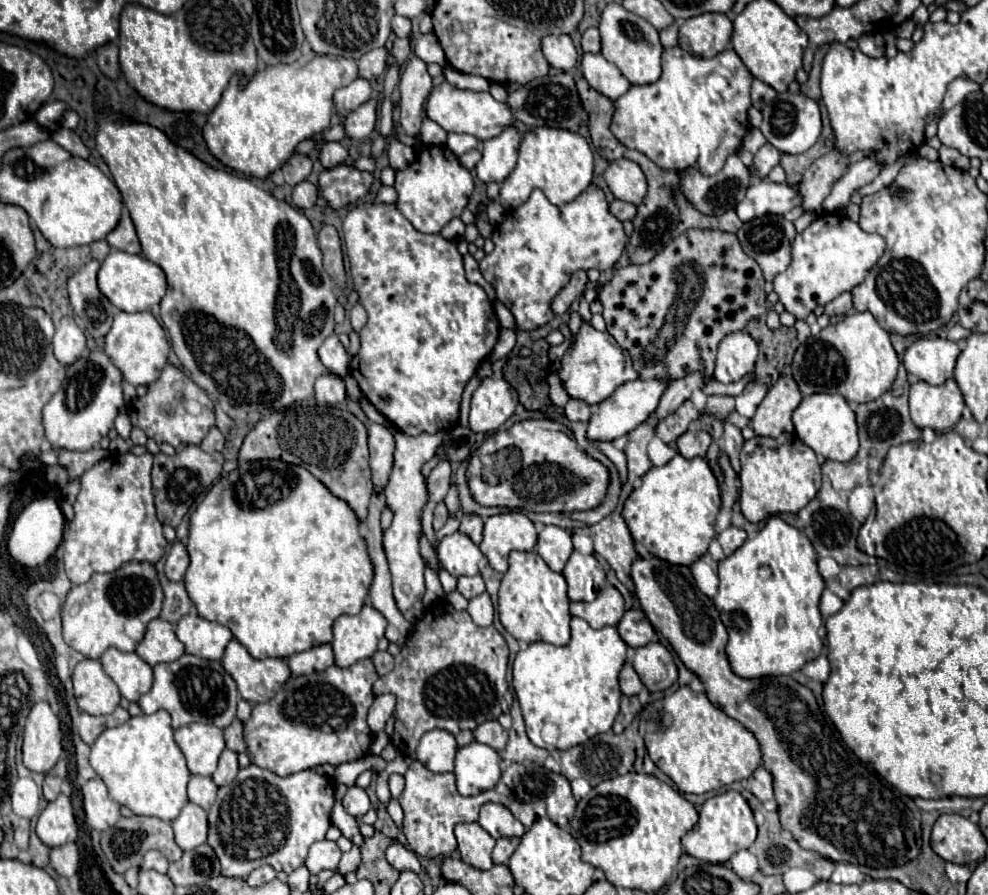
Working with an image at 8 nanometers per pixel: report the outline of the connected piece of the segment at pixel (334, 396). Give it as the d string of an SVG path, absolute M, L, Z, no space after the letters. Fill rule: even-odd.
M327 371L325 375L317 377L315 397L317 397L317 403L323 403L323 405L333 405L333 403L345 401L347 395L345 395L343 379L337 377L337 373L333 373L333 371Z

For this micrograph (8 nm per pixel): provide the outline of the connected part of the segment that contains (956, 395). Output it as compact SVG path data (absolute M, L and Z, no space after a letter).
M955 379L943 385L929 385L927 381L915 381L909 391L911 419L919 429L931 427L935 431L953 429L961 419L965 401Z

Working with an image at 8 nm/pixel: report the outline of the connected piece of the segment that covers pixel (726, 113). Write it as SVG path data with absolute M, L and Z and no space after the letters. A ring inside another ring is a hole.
M679 45L663 51L663 75L651 85L631 85L631 89L615 101L611 121L613 135L629 149L645 153L663 169L683 171L687 167L699 169L703 175L713 175L723 169L729 155L737 153L745 133L749 131L747 109L751 107L753 75L733 49L725 49L715 57L695 57L685 53Z

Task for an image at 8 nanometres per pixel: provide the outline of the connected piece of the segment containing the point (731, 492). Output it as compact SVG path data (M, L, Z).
M721 455L721 469L725 473L725 483L721 485L721 501L723 501L725 509L731 509L733 503L737 501L737 497L739 497L739 491L737 491L737 485L735 485L735 471L729 465L727 455Z

